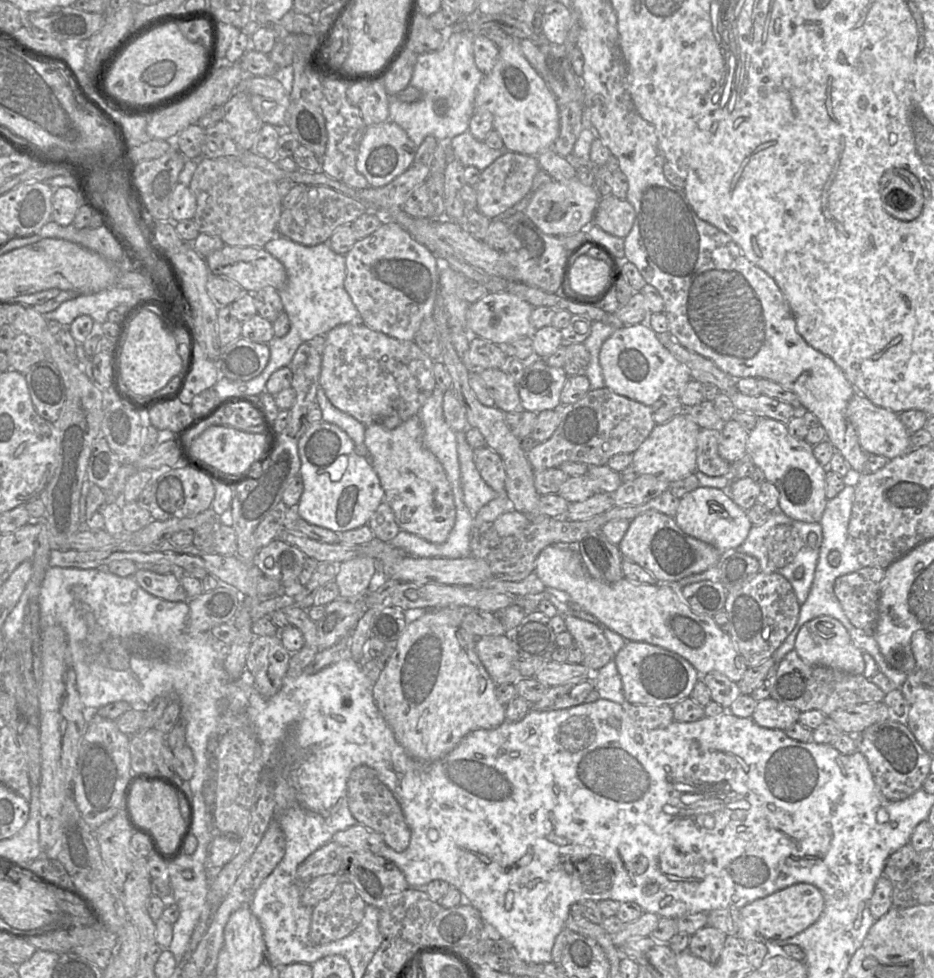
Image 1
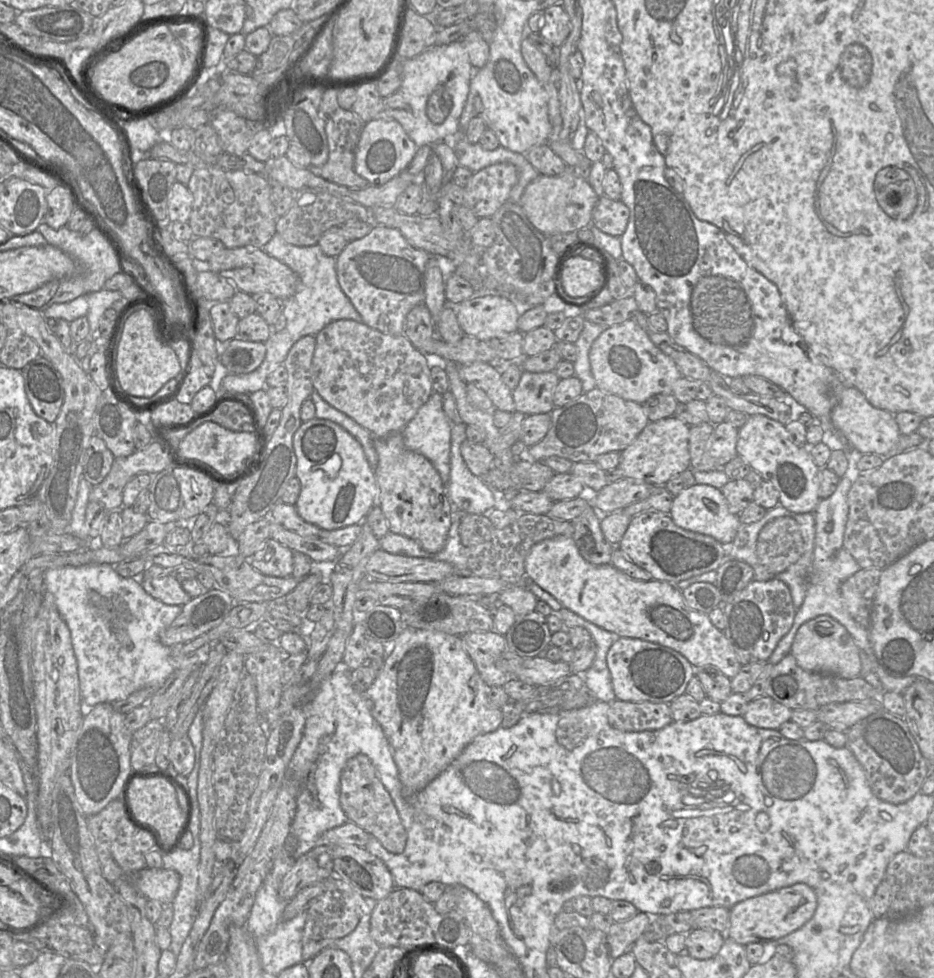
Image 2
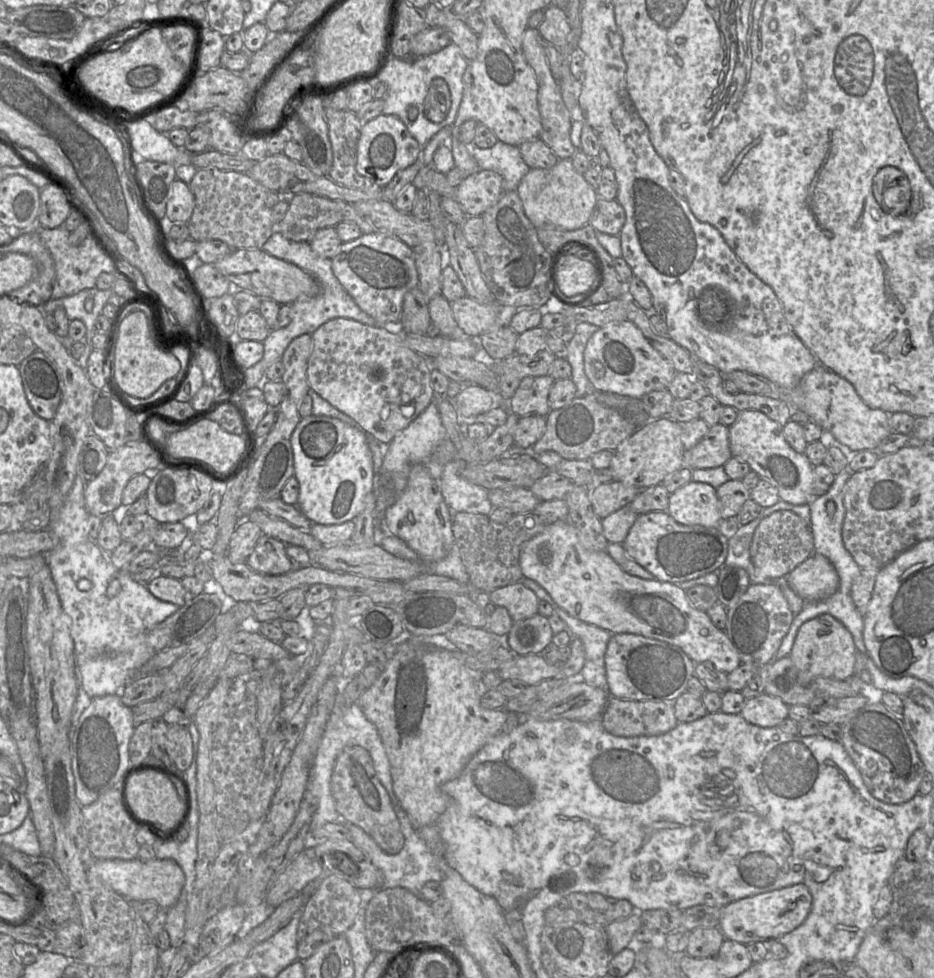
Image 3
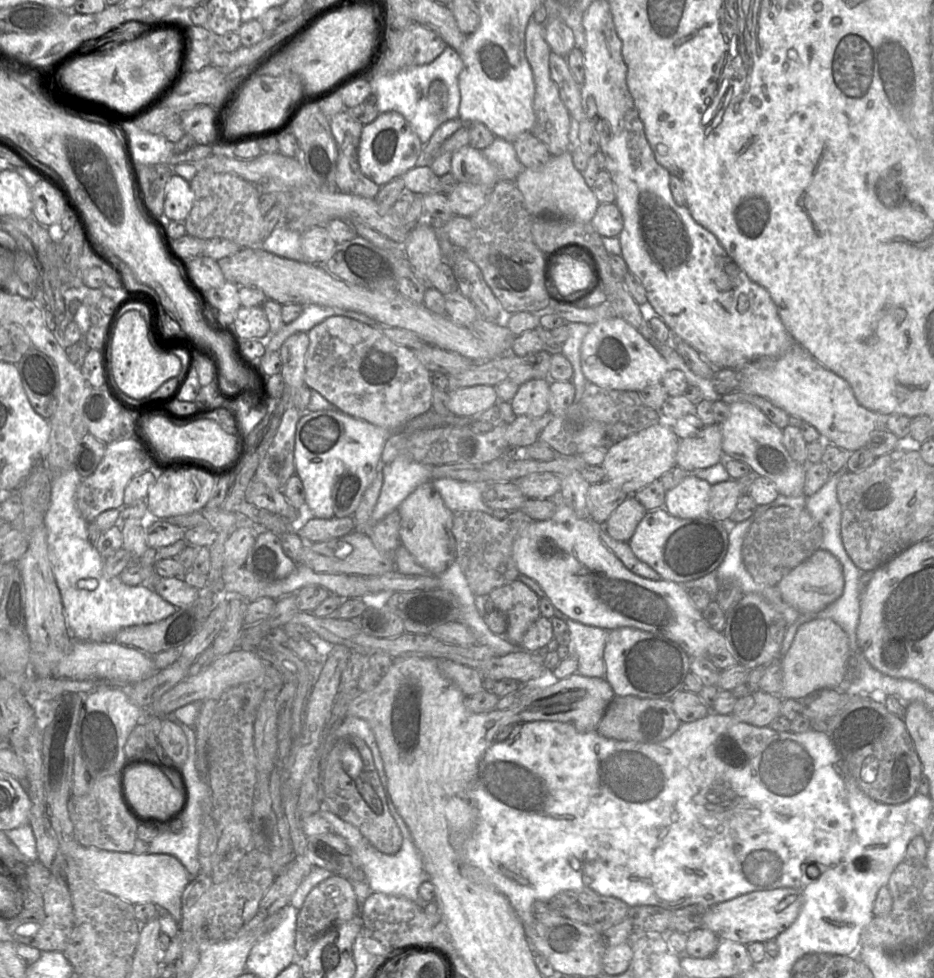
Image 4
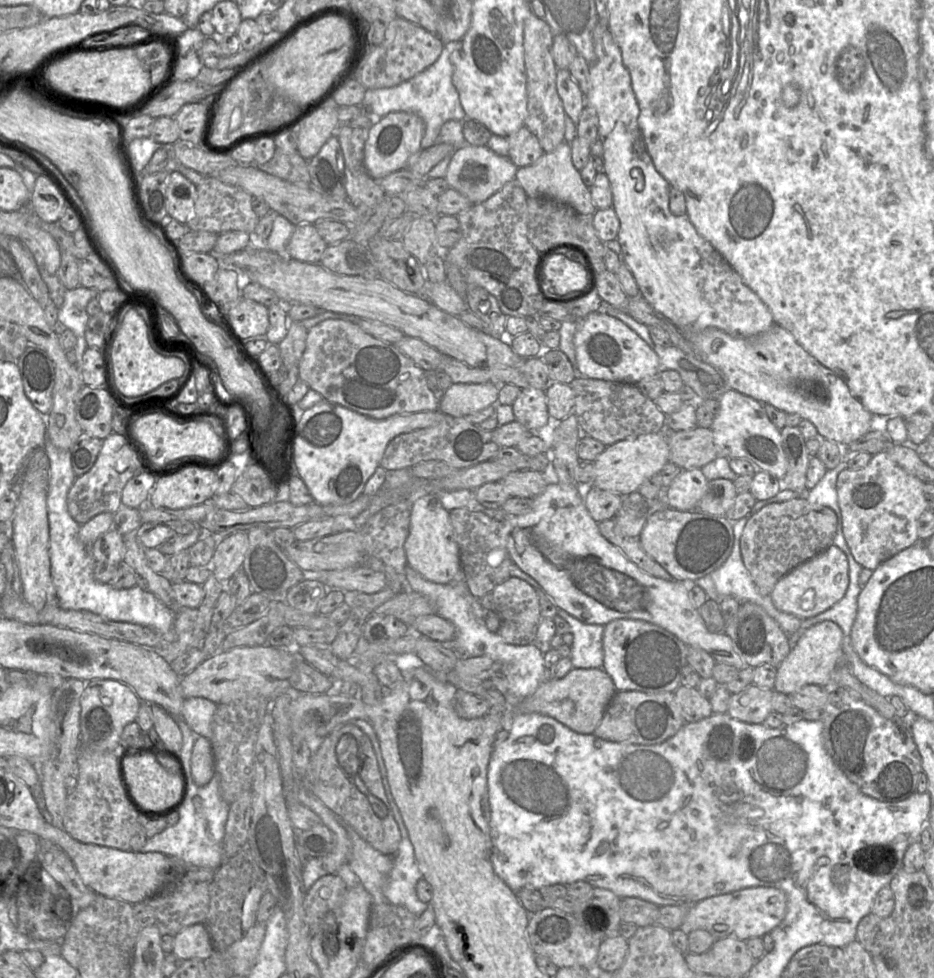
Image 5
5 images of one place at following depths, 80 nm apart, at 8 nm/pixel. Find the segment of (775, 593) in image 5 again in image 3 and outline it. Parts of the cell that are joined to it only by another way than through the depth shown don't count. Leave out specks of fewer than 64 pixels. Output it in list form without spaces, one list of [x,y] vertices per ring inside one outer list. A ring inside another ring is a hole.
[[[813,553],[787,576],[789,587],[805,602],[826,599],[839,588],[840,580],[833,564],[823,555]]]

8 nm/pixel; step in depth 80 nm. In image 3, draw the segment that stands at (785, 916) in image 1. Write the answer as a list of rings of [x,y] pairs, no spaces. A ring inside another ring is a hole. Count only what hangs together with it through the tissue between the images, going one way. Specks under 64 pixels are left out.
[[[794,884],[751,897],[733,901],[721,908],[719,929],[727,939],[745,945],[752,942],[769,943],[801,925],[812,907],[812,895],[804,884]]]

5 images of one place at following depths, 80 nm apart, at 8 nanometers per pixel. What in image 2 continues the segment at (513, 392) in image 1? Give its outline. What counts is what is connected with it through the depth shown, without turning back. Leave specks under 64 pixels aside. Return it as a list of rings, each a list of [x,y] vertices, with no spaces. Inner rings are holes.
[[[474,362],[459,365],[460,378],[482,389],[493,403],[495,409],[513,413],[516,411],[513,391],[503,382],[501,368],[489,363]]]

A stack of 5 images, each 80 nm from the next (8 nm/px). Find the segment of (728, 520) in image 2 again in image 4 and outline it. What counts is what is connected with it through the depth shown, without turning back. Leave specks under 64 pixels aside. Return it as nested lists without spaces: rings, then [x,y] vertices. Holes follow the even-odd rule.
[[[687,475],[676,487],[666,492],[664,508],[682,519],[708,518],[711,484]]]

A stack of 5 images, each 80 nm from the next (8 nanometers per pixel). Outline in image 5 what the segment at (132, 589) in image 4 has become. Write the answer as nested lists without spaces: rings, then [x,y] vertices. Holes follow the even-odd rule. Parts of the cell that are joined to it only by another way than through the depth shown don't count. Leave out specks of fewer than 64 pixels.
[[[47,429],[44,450],[49,458],[47,495],[49,558],[57,604],[64,610],[86,610],[110,621],[146,626],[159,634],[171,631],[176,613],[155,595],[137,585],[129,589],[115,589],[110,584],[97,582],[93,578],[96,561],[79,540],[80,525],[70,516],[67,508],[67,495],[76,479],[71,463],[71,452],[54,446],[47,438]]]

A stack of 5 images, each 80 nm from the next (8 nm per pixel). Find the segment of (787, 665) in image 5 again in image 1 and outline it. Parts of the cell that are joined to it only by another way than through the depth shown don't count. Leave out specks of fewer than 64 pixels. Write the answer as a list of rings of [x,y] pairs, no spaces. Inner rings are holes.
[[[819,616],[805,623],[799,630],[794,650],[810,665],[820,665],[851,675],[864,673],[865,662],[862,650],[857,646],[844,625],[832,616]]]

